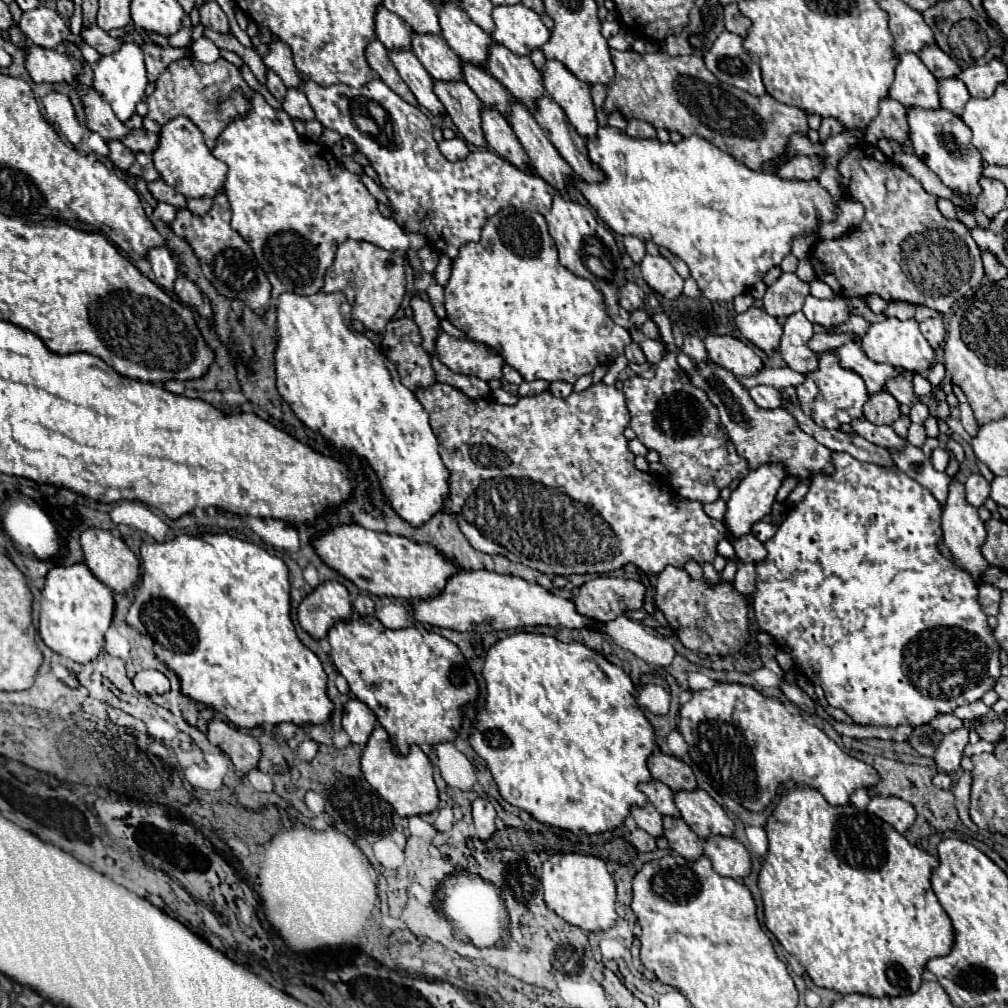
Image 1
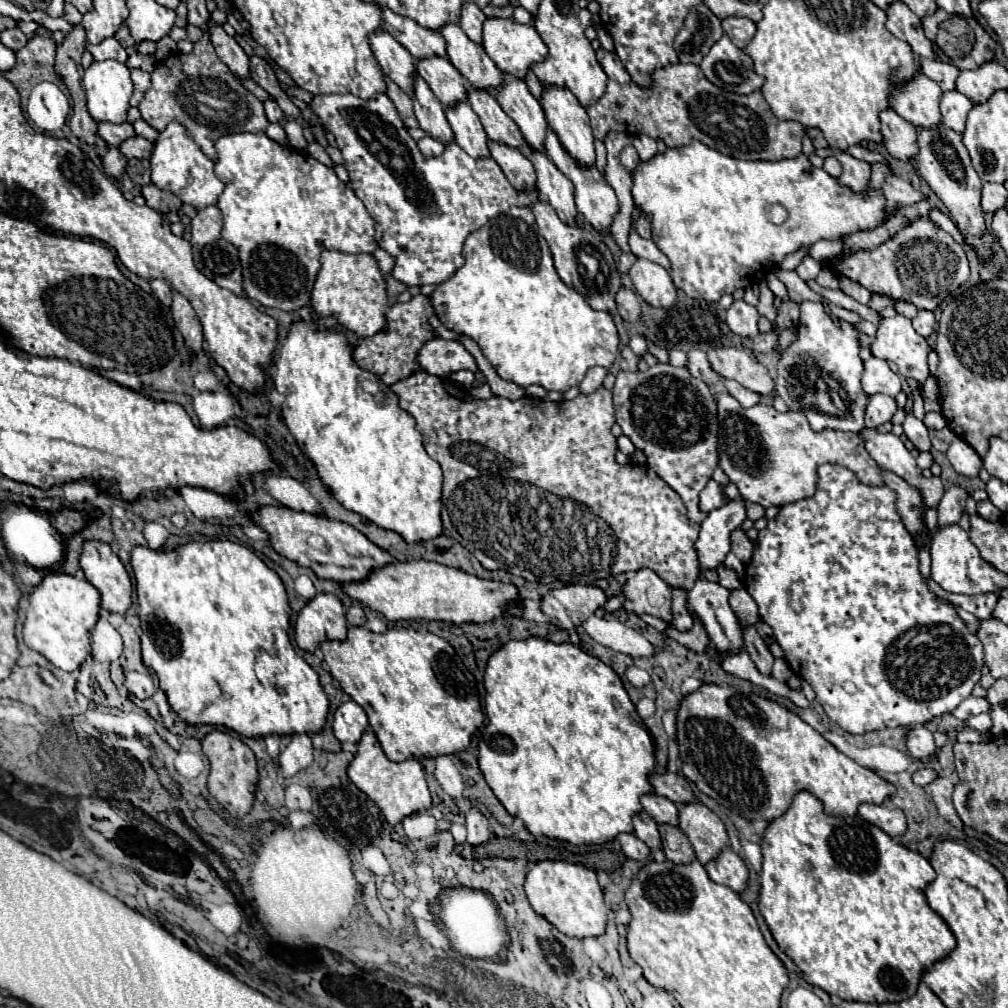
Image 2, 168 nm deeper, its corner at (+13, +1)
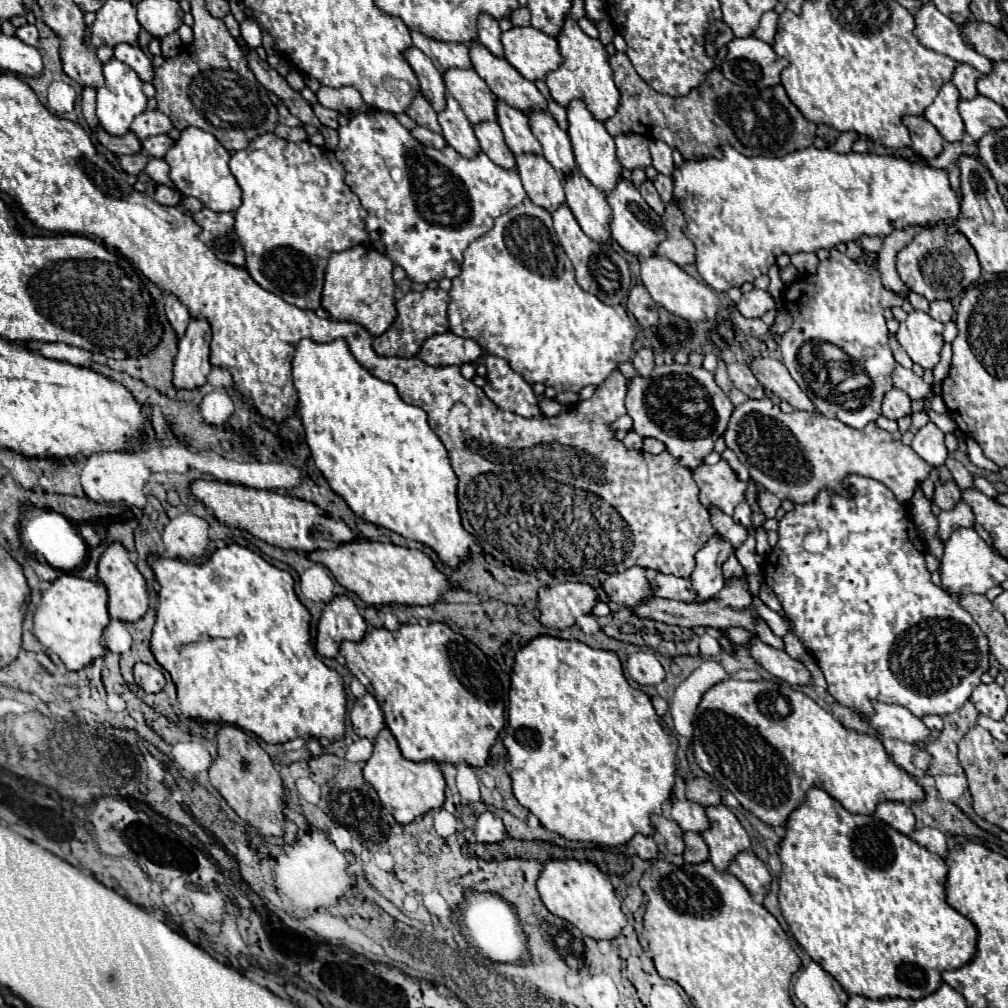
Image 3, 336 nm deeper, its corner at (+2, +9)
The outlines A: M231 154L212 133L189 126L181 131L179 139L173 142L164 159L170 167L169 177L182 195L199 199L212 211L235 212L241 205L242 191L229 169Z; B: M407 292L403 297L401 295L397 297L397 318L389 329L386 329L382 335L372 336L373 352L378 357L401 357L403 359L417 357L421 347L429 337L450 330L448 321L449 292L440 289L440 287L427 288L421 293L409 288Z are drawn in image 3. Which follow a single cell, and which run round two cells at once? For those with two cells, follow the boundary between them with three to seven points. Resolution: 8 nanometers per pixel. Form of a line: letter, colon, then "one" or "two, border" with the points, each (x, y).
A: one
B: one

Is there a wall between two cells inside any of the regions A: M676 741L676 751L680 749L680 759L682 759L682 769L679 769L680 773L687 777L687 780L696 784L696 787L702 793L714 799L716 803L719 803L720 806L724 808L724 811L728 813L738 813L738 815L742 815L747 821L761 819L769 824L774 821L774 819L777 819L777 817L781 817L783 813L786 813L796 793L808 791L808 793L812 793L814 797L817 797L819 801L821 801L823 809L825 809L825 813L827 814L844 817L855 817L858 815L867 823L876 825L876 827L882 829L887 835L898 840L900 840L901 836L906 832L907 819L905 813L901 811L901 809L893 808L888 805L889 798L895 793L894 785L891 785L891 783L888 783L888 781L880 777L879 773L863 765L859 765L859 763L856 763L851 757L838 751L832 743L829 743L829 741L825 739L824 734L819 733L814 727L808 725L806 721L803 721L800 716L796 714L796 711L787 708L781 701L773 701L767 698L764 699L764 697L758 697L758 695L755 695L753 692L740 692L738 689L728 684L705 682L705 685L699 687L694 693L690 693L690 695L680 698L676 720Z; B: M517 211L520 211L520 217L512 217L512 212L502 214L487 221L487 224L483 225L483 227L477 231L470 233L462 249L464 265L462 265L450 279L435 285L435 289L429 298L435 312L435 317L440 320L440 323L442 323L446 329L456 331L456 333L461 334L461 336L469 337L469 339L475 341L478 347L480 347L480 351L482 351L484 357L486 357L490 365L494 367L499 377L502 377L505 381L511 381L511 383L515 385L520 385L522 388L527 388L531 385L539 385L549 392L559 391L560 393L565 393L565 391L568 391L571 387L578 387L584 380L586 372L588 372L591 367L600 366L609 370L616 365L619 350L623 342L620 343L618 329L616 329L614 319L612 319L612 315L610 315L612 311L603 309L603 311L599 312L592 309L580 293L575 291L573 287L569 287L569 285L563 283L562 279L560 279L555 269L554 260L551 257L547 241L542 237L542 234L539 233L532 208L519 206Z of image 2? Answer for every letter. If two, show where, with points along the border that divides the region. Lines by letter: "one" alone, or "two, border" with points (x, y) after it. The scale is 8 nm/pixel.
A: two, border (887, 803), (863, 802), (858, 807), (858, 814)
B: one

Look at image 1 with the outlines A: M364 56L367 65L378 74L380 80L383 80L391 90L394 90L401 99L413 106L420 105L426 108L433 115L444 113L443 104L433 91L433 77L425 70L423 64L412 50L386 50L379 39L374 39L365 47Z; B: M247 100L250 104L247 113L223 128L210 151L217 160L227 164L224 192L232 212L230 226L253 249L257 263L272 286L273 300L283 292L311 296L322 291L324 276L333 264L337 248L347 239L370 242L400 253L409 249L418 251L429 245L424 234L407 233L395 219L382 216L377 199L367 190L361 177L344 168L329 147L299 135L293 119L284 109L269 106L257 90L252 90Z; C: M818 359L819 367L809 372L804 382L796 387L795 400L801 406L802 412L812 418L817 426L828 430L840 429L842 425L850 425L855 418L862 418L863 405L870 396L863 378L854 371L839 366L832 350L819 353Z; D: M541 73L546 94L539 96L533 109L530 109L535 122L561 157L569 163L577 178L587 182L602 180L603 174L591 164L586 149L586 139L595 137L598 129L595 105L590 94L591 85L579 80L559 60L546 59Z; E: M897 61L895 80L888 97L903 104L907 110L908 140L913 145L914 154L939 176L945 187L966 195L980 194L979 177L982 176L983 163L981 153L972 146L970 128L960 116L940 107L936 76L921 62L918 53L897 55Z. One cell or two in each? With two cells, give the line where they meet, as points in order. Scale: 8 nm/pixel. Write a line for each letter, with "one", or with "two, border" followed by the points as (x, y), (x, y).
A: two, border (388, 50), (386, 53), (390, 63), (396, 69), (398, 76), (413, 94), (418, 104)
B: one
C: one
D: two, border (546, 94), (560, 107), (568, 121), (585, 139)
E: two, border (939, 107), (926, 109), (913, 105), (906, 108)

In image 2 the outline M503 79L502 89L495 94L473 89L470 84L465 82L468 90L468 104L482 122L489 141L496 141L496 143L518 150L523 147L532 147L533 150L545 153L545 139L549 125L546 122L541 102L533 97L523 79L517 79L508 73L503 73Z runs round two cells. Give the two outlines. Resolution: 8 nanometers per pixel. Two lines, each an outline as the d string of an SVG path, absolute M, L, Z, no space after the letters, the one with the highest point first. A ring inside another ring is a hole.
M503 73L503 79L502 89L494 94L494 98L518 125L526 147L545 153L549 125L541 102L533 97L523 79L517 79L508 73Z
M467 82L465 85L468 90L468 104L482 122L489 141L496 141L496 143L518 150L526 147L525 139L518 129L518 125L502 110L494 98L494 94L489 91L473 89Z

